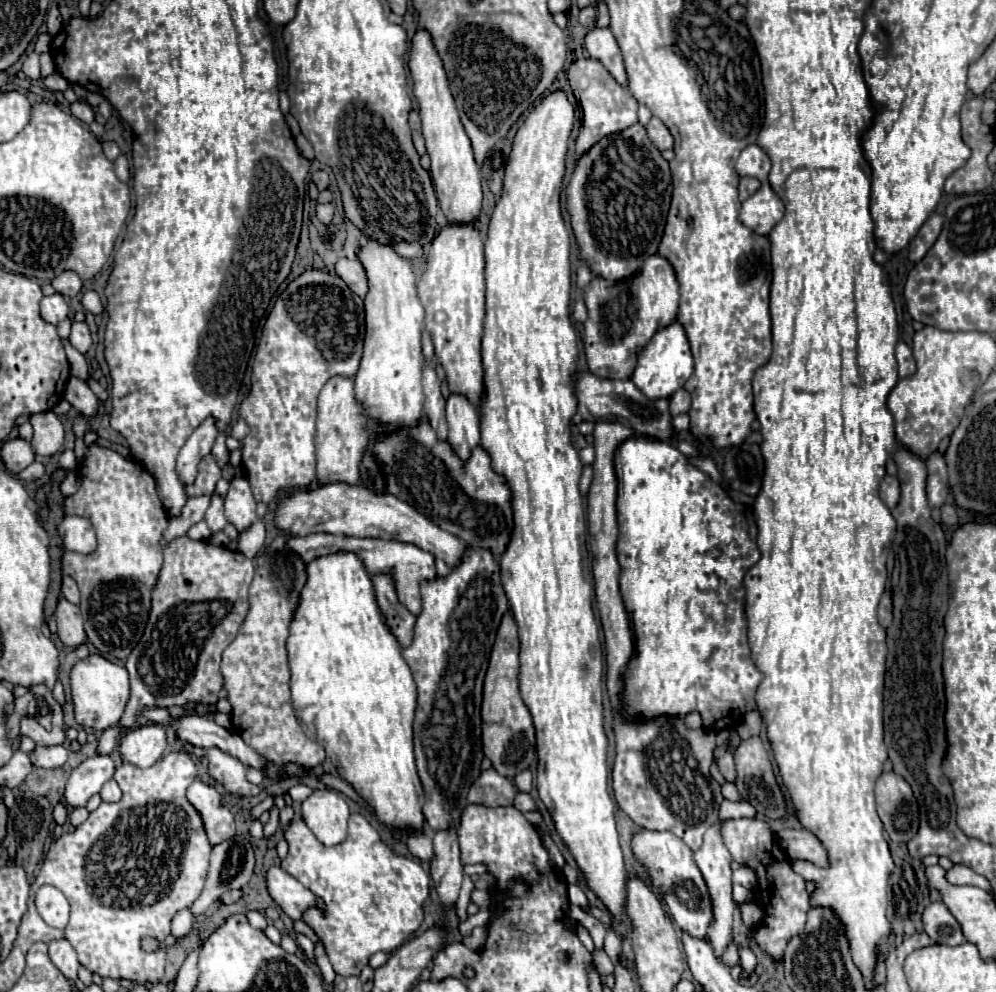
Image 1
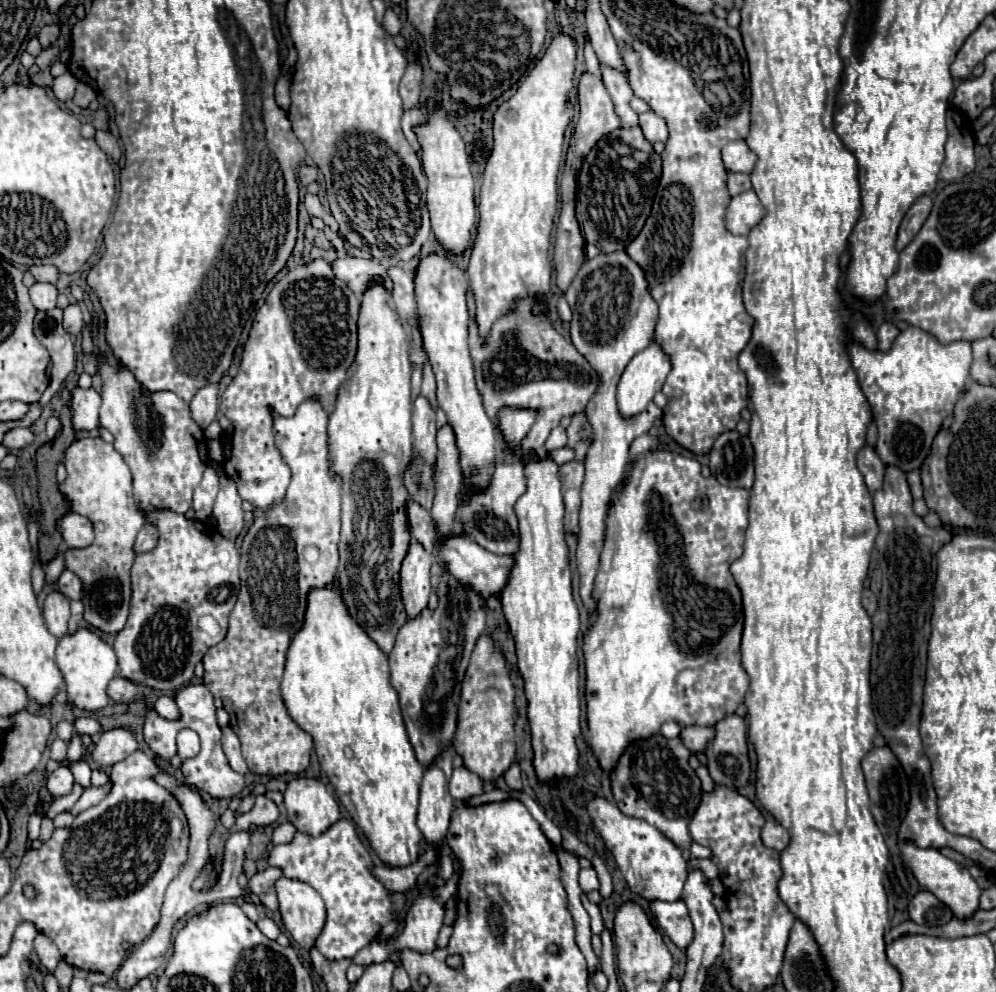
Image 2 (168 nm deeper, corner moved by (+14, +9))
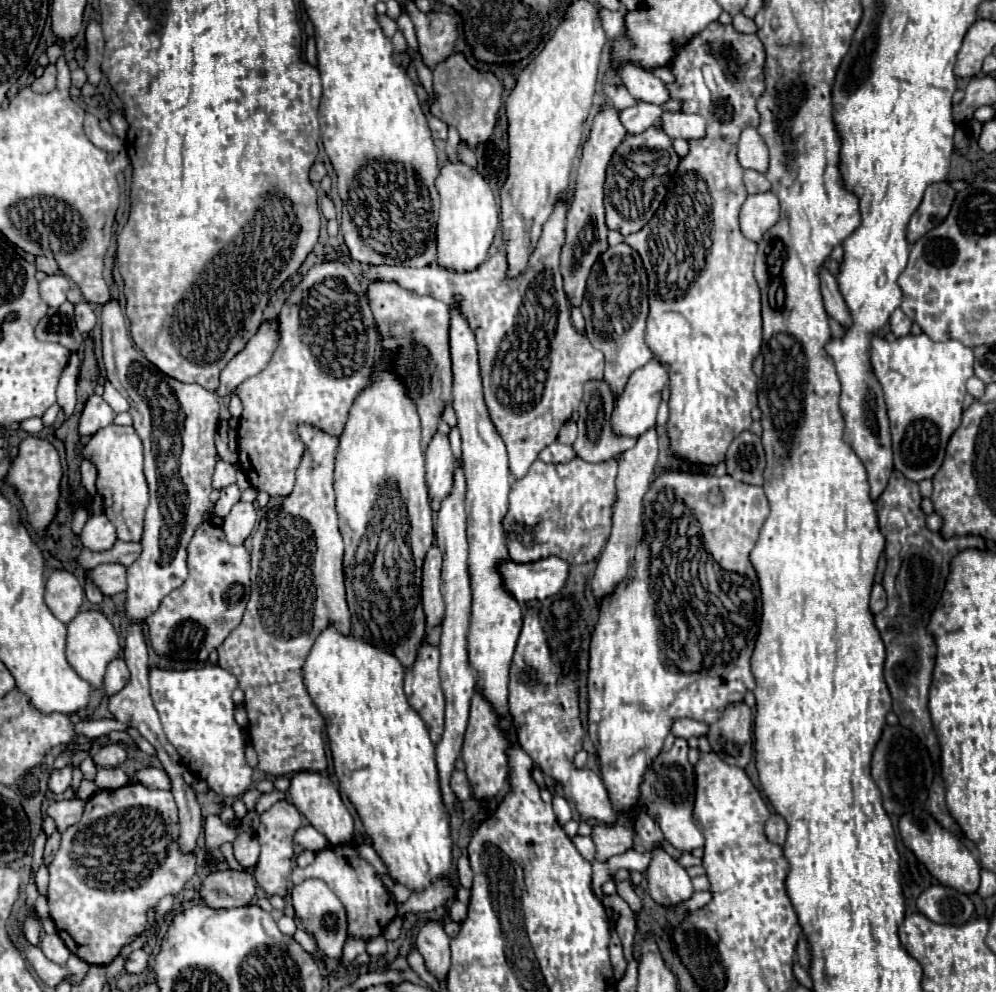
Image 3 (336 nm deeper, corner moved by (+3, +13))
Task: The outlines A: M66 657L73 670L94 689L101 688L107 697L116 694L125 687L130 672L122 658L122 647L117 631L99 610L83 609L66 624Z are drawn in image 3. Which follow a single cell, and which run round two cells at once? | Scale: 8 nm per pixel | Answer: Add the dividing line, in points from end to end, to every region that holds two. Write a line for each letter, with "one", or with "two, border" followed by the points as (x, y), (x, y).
A: two, border (121, 655), (116, 655), (106, 664), (103, 671), (102, 688)

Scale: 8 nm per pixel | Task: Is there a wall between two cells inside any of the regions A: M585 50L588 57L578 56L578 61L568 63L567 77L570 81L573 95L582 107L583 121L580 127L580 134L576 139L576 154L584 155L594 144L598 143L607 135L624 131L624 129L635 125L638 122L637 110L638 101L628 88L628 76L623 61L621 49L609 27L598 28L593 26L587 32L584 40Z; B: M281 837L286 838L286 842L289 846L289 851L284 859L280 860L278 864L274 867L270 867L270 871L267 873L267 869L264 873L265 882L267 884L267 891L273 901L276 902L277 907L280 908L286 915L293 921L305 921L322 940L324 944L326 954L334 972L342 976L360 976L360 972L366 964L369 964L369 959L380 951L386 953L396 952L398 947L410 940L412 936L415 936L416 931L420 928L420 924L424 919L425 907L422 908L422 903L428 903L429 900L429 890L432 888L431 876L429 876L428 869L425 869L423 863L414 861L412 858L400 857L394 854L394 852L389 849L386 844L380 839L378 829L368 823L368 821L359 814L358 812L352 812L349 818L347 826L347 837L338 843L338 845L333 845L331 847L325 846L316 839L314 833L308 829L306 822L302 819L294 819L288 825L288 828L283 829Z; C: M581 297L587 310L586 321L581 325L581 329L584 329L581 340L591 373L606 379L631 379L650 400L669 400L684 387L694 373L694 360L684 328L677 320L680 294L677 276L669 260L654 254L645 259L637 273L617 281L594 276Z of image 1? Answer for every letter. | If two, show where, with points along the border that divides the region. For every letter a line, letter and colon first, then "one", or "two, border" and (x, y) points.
A: two, border (588, 57), (595, 58), (626, 89)
B: two, border (277, 865), (309, 888), (323, 902), (322, 908), (310, 907), (302, 915), (303, 919)
C: two, border (677, 320), (658, 330), (651, 337), (637, 356), (634, 370), (630, 375), (631, 378)

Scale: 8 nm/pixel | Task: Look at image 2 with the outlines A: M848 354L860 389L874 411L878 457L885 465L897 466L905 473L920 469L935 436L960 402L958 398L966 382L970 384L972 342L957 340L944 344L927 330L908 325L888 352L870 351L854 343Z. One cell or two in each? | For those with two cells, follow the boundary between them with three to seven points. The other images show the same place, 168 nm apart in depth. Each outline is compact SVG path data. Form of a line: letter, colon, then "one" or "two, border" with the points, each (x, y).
A: one

